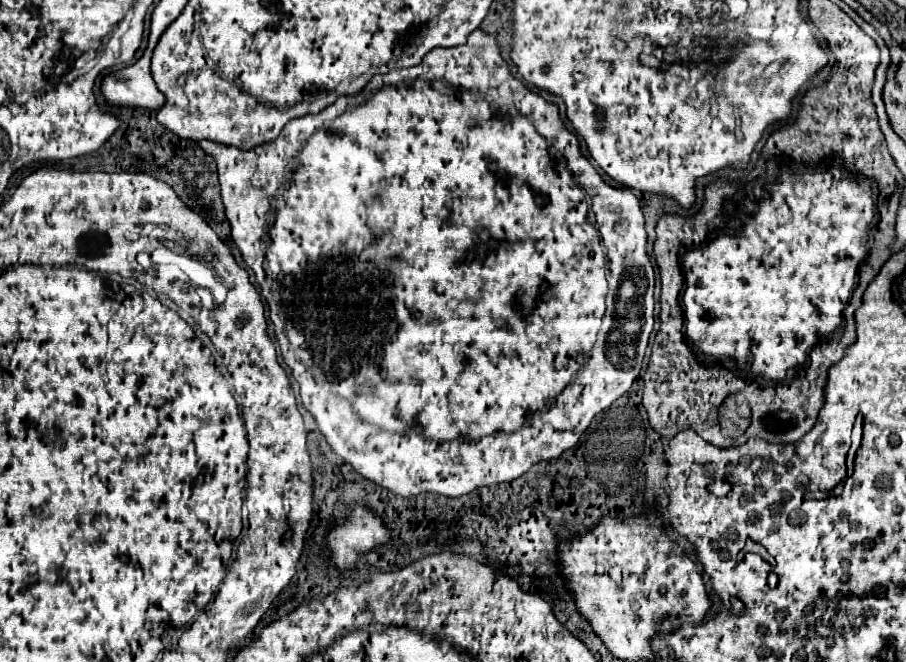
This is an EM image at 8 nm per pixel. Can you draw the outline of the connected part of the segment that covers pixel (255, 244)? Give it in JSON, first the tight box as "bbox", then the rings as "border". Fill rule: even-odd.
{"bbox":[200,30,654,498],"border":[[[476,30],[470,34],[470,38],[466,40],[466,44],[462,46],[456,46],[456,48],[434,48],[432,52],[428,52],[424,56],[424,60],[414,66],[414,68],[400,68],[400,70],[392,70],[388,74],[378,74],[370,80],[366,94],[360,94],[362,100],[356,100],[356,96],[342,96],[338,98],[334,104],[330,104],[328,108],[324,108],[320,114],[310,114],[310,116],[302,116],[302,118],[296,118],[296,120],[290,120],[282,134],[274,140],[274,142],[268,142],[266,146],[256,146],[254,150],[238,150],[234,146],[222,146],[218,142],[210,142],[210,140],[202,140],[200,146],[206,154],[214,156],[216,164],[218,164],[218,178],[220,178],[220,190],[222,190],[222,202],[226,206],[226,216],[230,220],[230,226],[232,226],[232,240],[236,242],[236,246],[240,248],[242,252],[242,258],[244,262],[248,264],[248,268],[256,270],[256,280],[260,282],[260,294],[262,298],[266,300],[268,304],[268,310],[270,310],[270,320],[274,324],[274,332],[276,332],[276,338],[278,338],[278,344],[280,344],[280,350],[282,350],[282,358],[284,362],[292,368],[292,376],[296,378],[296,382],[300,384],[300,398],[302,398],[302,404],[304,408],[316,418],[316,424],[320,428],[320,432],[326,436],[328,444],[332,446],[332,450],[342,456],[346,462],[350,462],[354,466],[354,470],[358,474],[362,474],[364,478],[372,480],[374,484],[382,486],[382,488],[388,488],[392,490],[394,494],[400,494],[400,496],[416,496],[416,494],[422,494],[422,492],[436,492],[436,494],[444,494],[444,496],[452,496],[452,498],[458,498],[458,496],[464,496],[464,494],[470,494],[474,492],[476,488],[480,486],[492,486],[492,484],[502,484],[502,482],[512,482],[516,478],[520,478],[522,474],[526,474],[530,470],[532,464],[538,464],[542,460],[554,460],[554,458],[560,458],[562,452],[570,450],[572,446],[578,444],[580,436],[584,434],[584,430],[590,426],[592,418],[610,408],[612,402],[616,398],[620,398],[632,384],[634,380],[638,378],[640,374],[640,368],[642,368],[642,360],[644,360],[644,352],[646,352],[646,346],[648,346],[648,336],[652,332],[652,326],[654,326],[654,268],[652,268],[652,262],[650,262],[650,256],[648,256],[648,250],[646,250],[646,242],[648,242],[648,236],[646,236],[646,230],[644,230],[644,216],[642,216],[642,210],[640,210],[640,204],[636,200],[636,196],[626,190],[626,188],[614,188],[610,184],[606,184],[602,180],[602,176],[598,176],[598,172],[594,170],[594,166],[582,156],[580,152],[580,146],[578,146],[578,140],[572,132],[568,132],[564,128],[564,122],[560,120],[558,116],[558,108],[554,104],[548,104],[544,98],[540,98],[538,94],[534,92],[528,92],[516,78],[510,78],[510,68],[508,64],[500,58],[500,48],[496,44],[496,40],[492,36],[486,36],[482,30]],[[486,82],[498,86],[502,82],[510,82],[512,88],[514,88],[514,96],[512,98],[478,98],[478,94],[486,92]],[[590,208],[594,210],[594,218],[596,218],[596,226],[598,230],[594,228],[592,224],[592,218],[590,218]],[[520,244],[526,244],[524,252],[520,252]]]}

